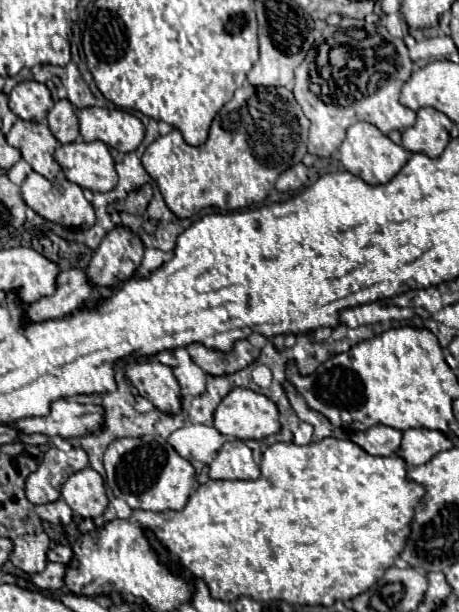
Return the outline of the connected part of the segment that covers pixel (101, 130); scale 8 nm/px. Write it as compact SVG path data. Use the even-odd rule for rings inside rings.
M83 108L79 112L79 124L85 142L101 140L119 152L137 150L145 136L141 120L117 108Z

